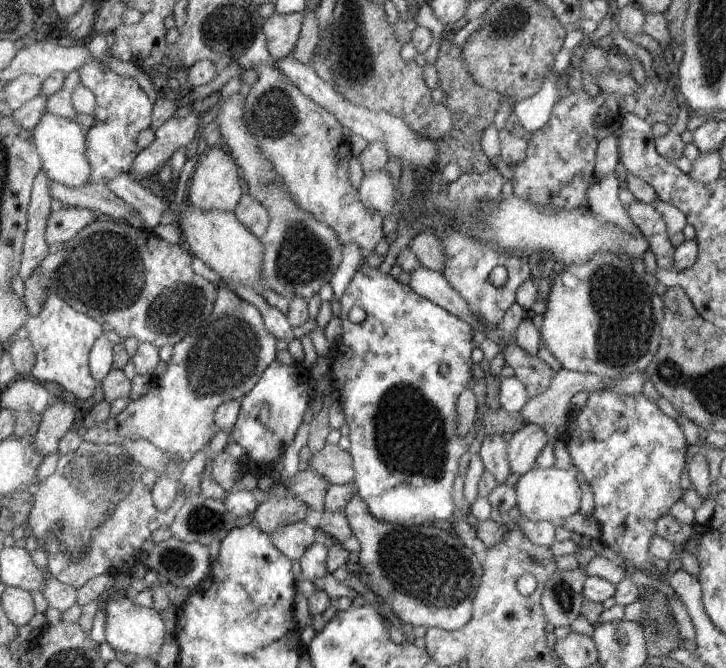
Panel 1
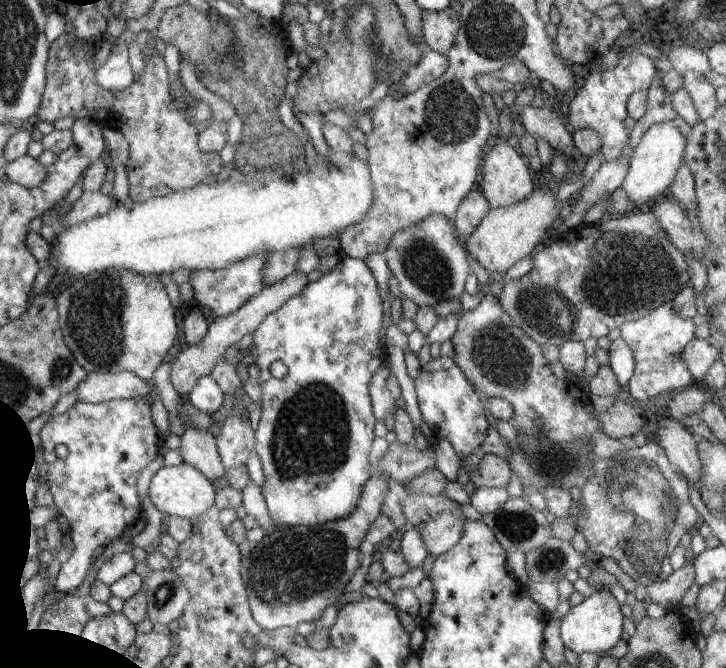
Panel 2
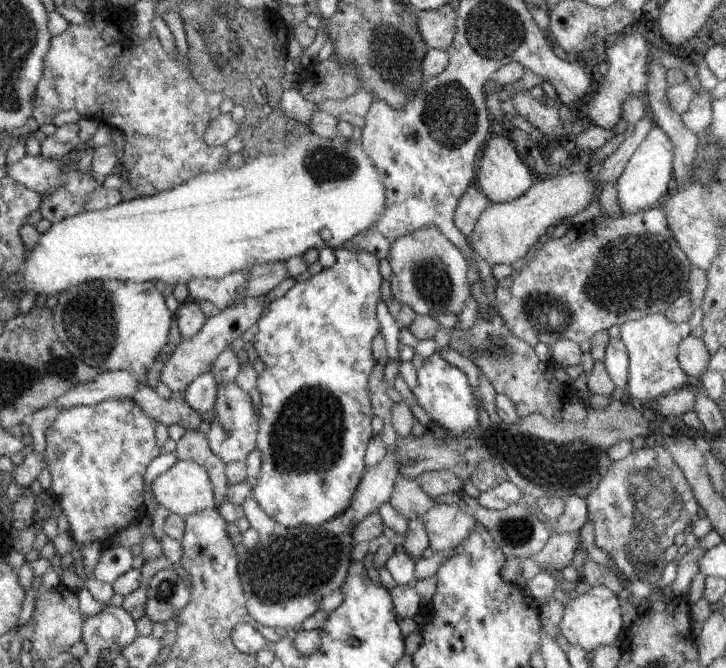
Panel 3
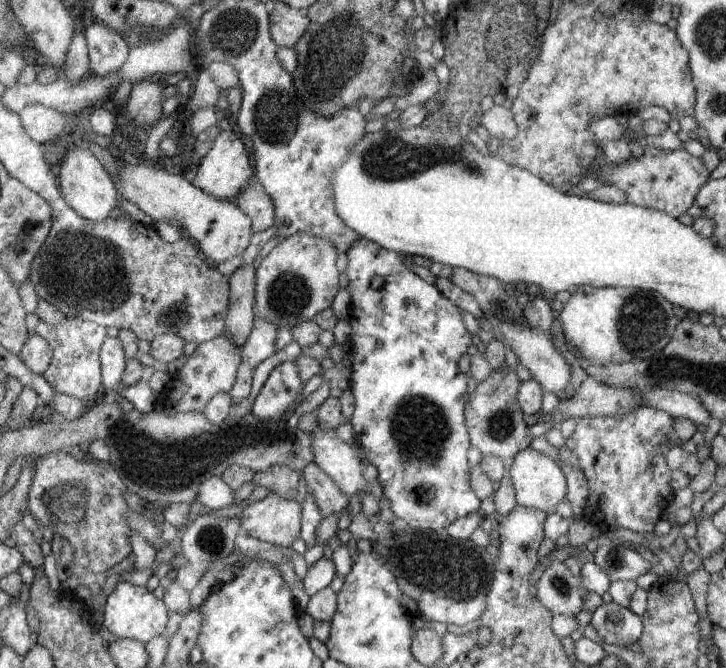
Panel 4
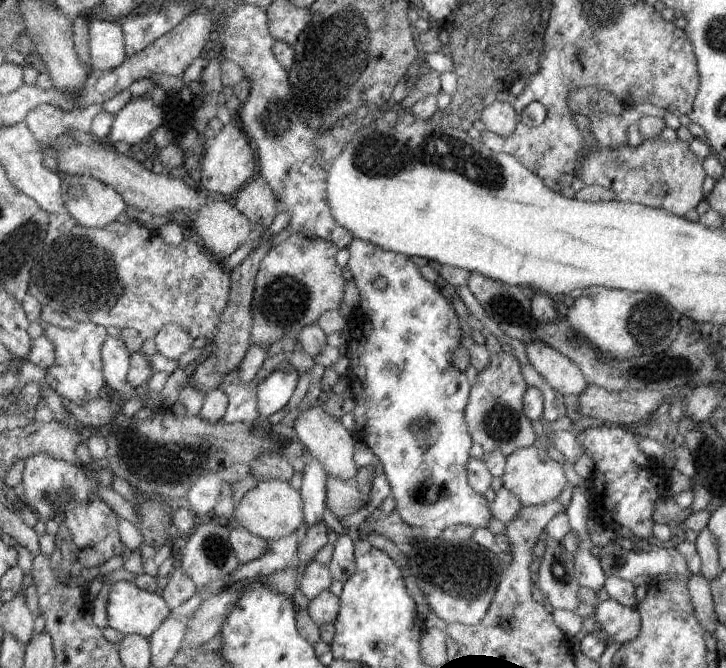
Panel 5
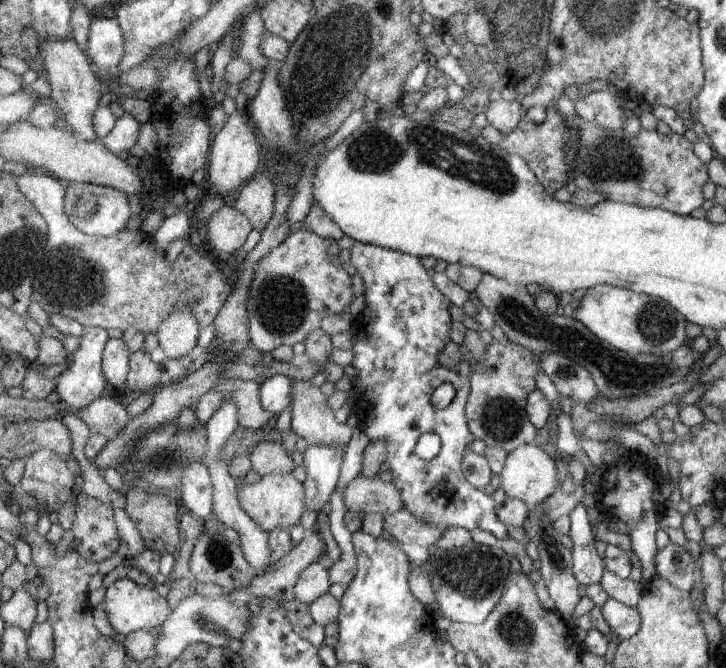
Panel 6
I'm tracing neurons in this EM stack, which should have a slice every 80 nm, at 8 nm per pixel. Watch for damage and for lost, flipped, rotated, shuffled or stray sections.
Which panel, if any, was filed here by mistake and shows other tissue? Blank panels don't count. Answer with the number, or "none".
none

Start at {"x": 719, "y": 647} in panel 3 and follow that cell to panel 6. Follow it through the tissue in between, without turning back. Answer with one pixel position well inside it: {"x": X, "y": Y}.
{"x": 20, "y": 612}

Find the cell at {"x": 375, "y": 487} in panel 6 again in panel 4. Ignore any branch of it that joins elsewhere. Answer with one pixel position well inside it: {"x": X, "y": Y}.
{"x": 330, "y": 498}

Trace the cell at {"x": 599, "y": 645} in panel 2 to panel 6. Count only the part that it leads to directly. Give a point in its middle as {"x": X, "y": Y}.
{"x": 129, "y": 607}

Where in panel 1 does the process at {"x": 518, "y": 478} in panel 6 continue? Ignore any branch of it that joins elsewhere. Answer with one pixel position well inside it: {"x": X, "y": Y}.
{"x": 545, "y": 495}

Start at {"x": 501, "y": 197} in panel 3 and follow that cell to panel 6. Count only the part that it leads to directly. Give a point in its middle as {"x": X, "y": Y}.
{"x": 235, "y": 159}

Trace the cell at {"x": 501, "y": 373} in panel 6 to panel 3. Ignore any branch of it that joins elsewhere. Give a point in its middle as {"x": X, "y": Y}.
{"x": 232, "y": 437}

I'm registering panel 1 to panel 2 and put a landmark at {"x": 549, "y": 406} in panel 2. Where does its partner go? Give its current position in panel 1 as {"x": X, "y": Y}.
{"x": 176, "y": 406}

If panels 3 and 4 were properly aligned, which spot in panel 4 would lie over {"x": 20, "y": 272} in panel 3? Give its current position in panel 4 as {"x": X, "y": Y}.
{"x": 705, "y": 272}

